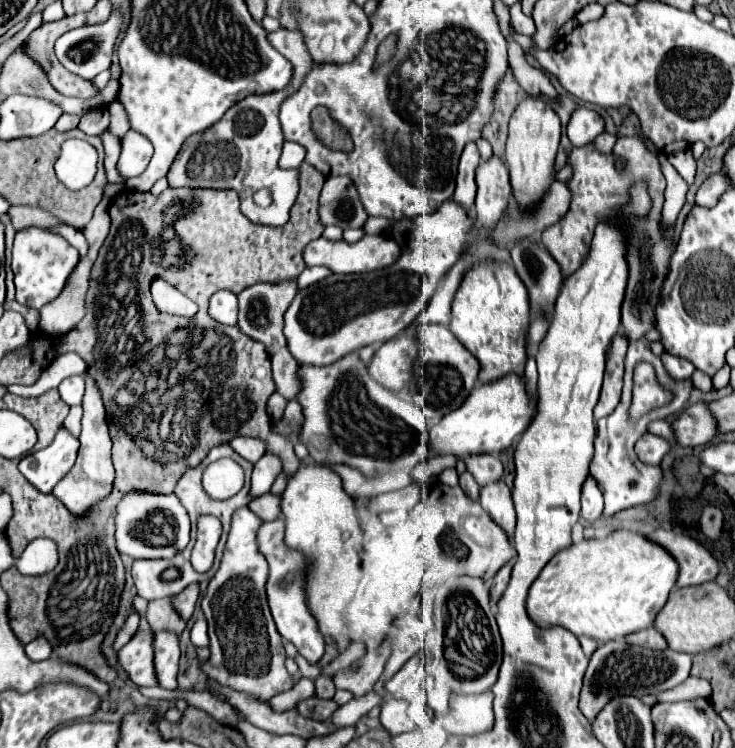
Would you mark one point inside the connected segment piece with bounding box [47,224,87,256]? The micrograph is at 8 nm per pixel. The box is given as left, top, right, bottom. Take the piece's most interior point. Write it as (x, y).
(71, 234)

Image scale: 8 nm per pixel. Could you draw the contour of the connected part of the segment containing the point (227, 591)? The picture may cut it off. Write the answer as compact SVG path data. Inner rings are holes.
M248 507L239 508L231 518L227 544L221 558L221 566L207 586L201 600L203 614L209 624L209 650L211 656L199 662L201 670L209 680L237 692L251 694L265 702L271 696L291 690L295 680L285 670L285 650L281 636L271 618L265 582L267 582L267 560L257 546L257 530L263 520Z

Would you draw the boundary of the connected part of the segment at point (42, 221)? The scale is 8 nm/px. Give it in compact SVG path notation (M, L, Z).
M13 206L7 210L7 216L15 232L25 230L25 228L47 228L51 226L51 222L55 224L55 220L47 212L39 208L31 208L31 206Z

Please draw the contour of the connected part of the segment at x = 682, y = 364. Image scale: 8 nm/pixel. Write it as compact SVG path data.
M661 354L661 360L663 360L663 366L667 370L667 374L675 380L685 380L691 376L691 370L695 370L691 366L691 362L685 362L685 358L675 358L671 354Z

